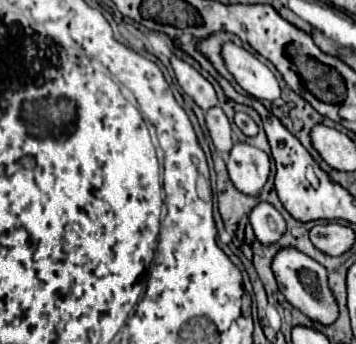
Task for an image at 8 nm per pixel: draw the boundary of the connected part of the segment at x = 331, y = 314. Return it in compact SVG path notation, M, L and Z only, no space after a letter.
M282 247L274 259L272 259L272 271L276 275L278 287L282 291L282 295L296 307L300 309L304 315L308 315L312 321L320 321L322 325L330 325L336 321L338 317L338 305L332 297L332 291L328 289L328 281L326 281L326 269L310 259L306 253L298 251L296 247Z

